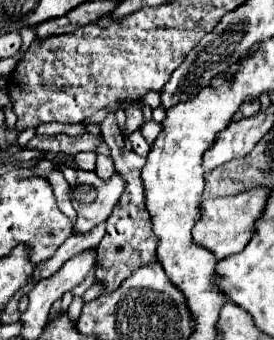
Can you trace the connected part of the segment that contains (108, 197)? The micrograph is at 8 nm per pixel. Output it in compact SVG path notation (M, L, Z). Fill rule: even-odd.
M78 167L75 169L77 170L77 180L71 186L71 202L77 212L77 220L73 224L73 232L85 234L111 216L117 200L123 194L125 184L119 174L113 174L113 178L109 182L103 182L95 176L95 171L87 172ZM89 188L93 188L93 198L87 202L83 198L87 194L83 194L83 190L89 190Z

